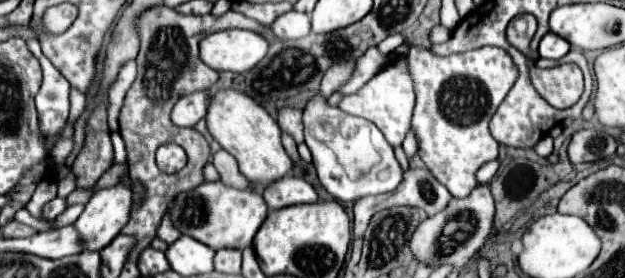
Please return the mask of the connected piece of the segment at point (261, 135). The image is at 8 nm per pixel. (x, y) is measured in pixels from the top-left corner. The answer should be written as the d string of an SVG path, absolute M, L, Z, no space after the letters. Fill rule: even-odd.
M220 89L214 95L210 95L206 129L220 143L222 149L236 157L242 175L246 175L250 181L268 185L284 177L292 169L292 161L286 155L280 141L280 127L260 103L254 103L254 99L250 99L250 95L242 91Z

